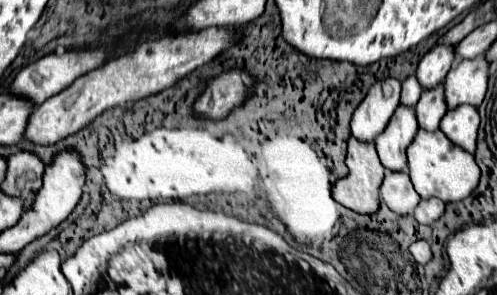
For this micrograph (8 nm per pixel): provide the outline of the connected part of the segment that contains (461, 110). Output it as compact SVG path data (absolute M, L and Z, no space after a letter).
M464 103L462 107L456 107L456 111L448 111L440 123L440 129L448 135L448 139L466 151L474 153L476 149L476 133L480 125L478 109Z

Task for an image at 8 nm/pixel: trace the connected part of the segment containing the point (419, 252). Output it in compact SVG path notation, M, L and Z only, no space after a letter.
M418 239L418 241L414 241L414 243L410 245L410 253L412 253L414 261L420 263L420 265L424 265L424 263L428 263L428 261L432 259L430 243L428 243L426 239Z

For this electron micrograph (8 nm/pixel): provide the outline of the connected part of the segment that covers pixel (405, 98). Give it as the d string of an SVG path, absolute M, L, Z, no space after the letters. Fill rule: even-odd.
M414 73L408 79L404 79L404 83L402 83L402 99L400 99L400 103L416 105L420 95L422 95L422 87L420 87L420 83L416 79L416 73Z

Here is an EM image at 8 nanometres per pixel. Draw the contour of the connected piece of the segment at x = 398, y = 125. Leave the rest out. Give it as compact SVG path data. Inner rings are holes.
M398 107L388 127L378 135L376 151L388 171L406 171L406 147L412 143L418 131L414 107Z

